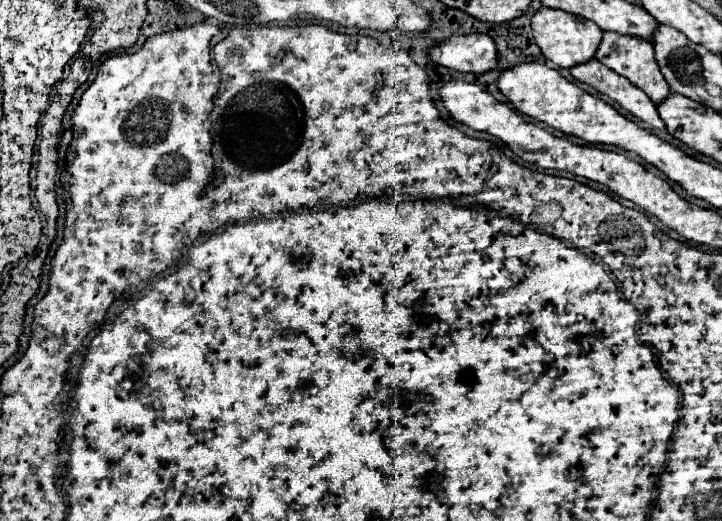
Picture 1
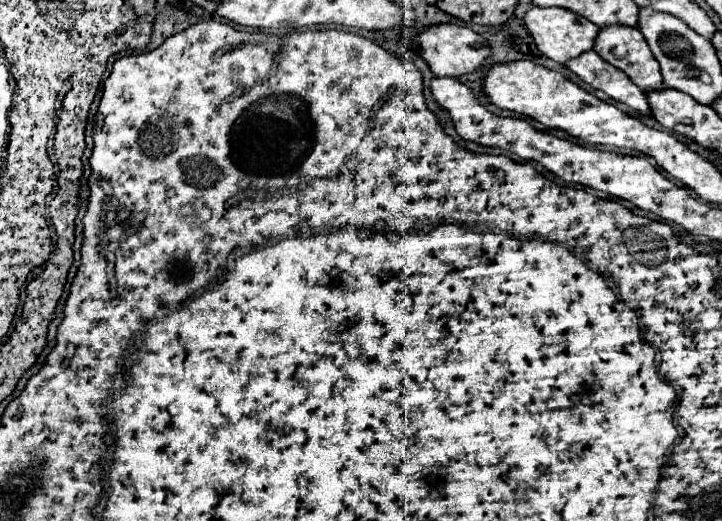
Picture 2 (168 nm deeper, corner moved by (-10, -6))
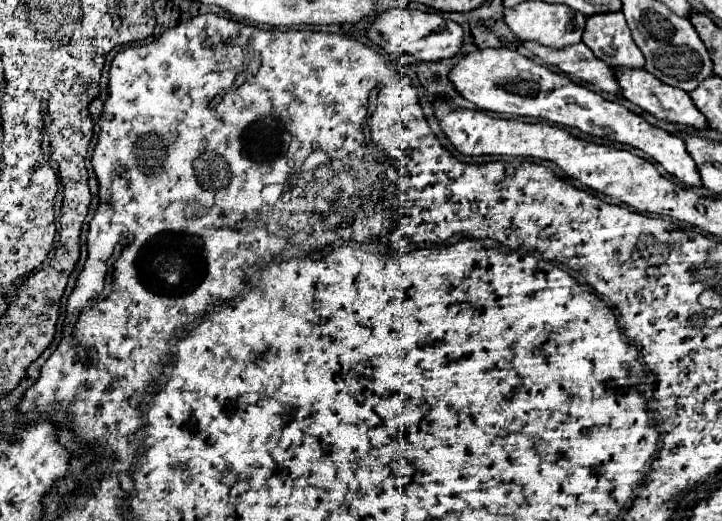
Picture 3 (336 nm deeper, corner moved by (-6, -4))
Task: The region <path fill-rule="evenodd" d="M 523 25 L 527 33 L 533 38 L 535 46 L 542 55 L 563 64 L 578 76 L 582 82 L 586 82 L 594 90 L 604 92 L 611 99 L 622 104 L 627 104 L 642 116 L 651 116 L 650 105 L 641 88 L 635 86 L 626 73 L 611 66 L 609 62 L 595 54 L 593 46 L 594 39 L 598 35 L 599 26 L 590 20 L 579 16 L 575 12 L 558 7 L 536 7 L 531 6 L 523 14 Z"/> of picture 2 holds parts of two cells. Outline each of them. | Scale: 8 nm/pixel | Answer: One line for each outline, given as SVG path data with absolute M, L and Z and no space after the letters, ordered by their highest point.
M531 6L523 14L523 25L525 25L527 33L533 38L535 46L538 47L541 54L560 64L577 58L587 50L593 50L594 39L596 39L599 30L599 26L594 25L587 18L558 7Z
M594 49L566 61L563 66L594 90L604 92L616 102L627 104L642 116L651 116L650 105L644 91L635 86L626 73L595 54Z

